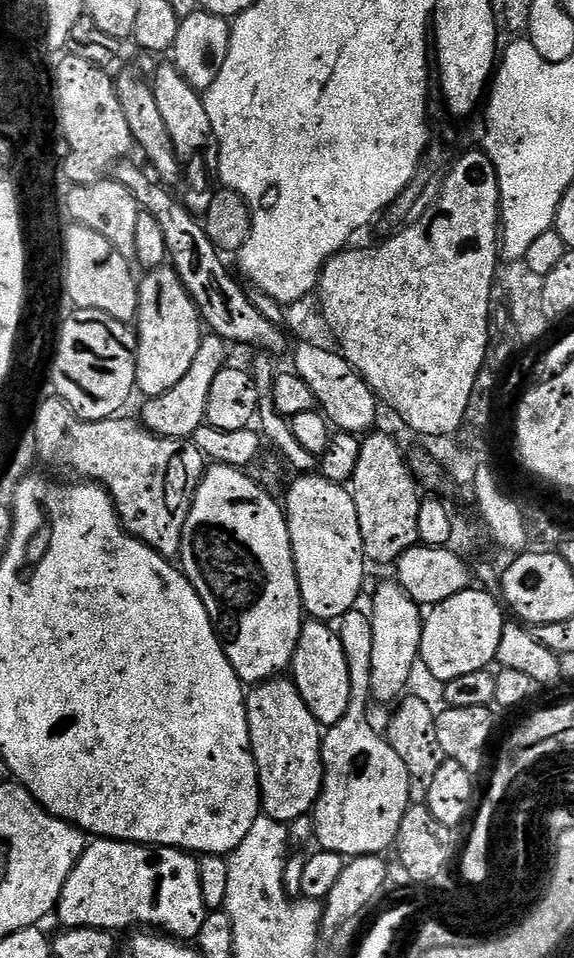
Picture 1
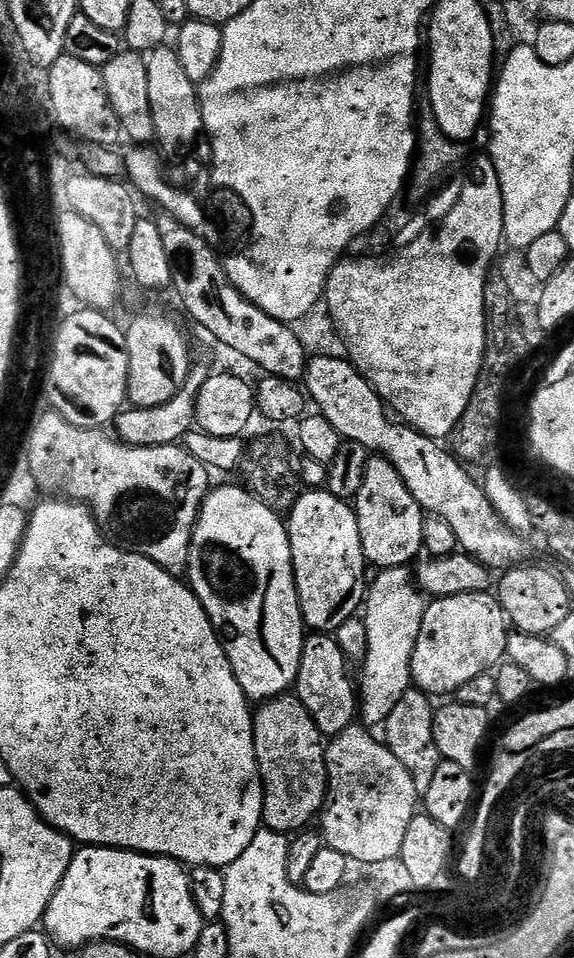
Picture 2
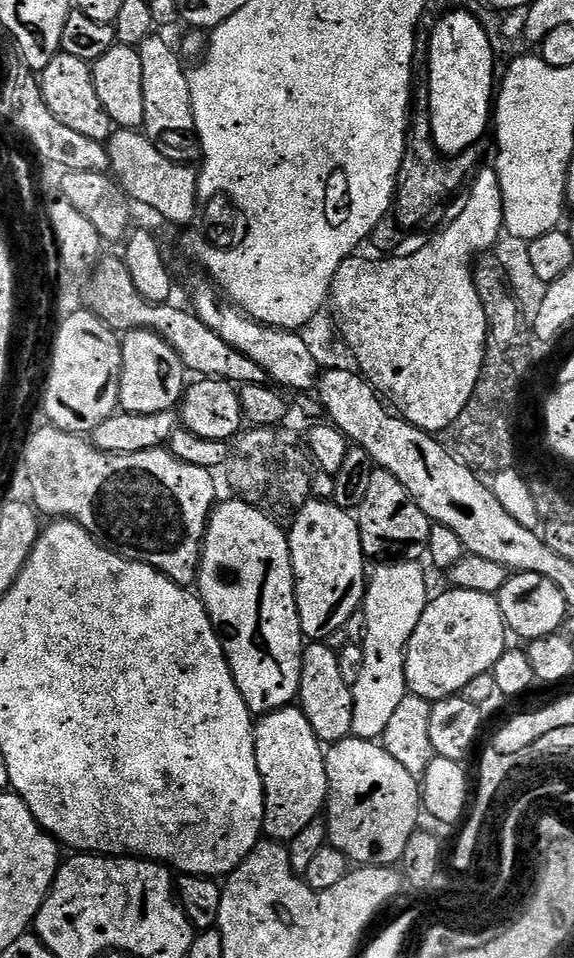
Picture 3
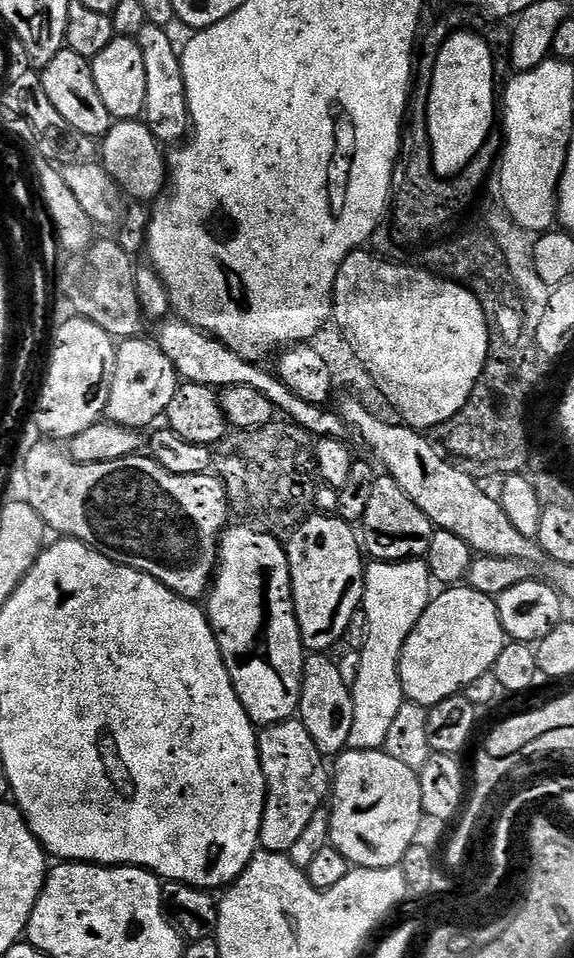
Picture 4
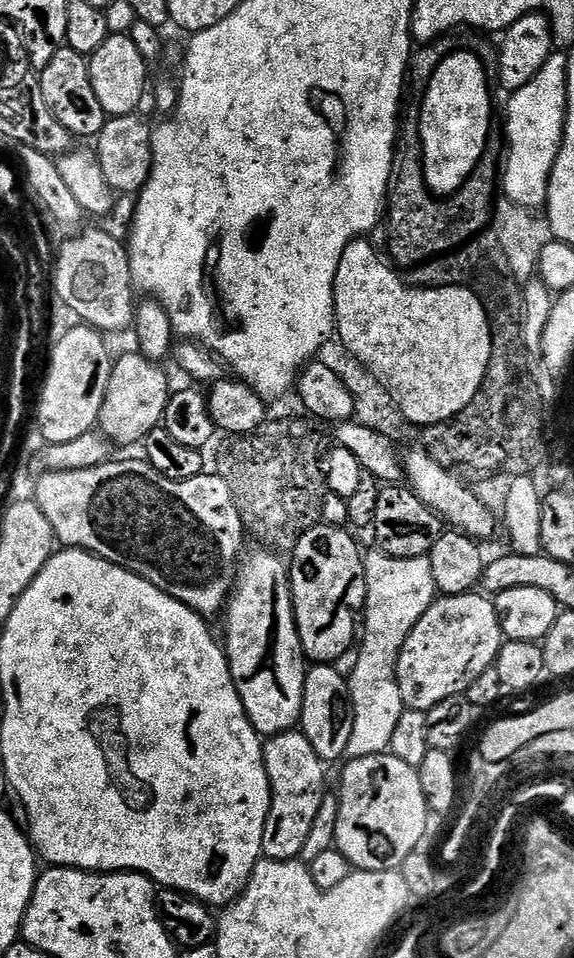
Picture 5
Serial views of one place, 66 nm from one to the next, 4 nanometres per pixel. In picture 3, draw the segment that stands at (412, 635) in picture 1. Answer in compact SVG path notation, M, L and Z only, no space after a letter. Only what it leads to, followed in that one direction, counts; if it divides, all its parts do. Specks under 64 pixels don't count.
M384 562L376 573L369 575L364 590L362 617L364 616L364 657L360 660L360 673L352 684L354 722L352 736L358 740L379 741L394 710L409 693L406 682L406 650L422 610L430 599L428 580L416 562Z

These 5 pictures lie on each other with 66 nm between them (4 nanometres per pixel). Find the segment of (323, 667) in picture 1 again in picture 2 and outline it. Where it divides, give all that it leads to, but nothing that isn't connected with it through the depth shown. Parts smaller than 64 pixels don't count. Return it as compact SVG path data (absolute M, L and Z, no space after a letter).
M312 634L304 641L298 678L294 685L296 699L306 706L321 736L331 738L349 731L352 719L358 716L358 688L348 677L350 661L332 634Z

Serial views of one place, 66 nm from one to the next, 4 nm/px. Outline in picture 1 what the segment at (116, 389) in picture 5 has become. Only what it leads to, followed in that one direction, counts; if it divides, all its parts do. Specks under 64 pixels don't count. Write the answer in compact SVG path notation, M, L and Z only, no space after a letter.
M161 266L145 271L139 281L140 301L134 321L134 331L136 334L136 347L134 355L136 357L136 387L145 397L161 396L166 394L166 390L174 390L182 378L186 378L186 370L190 370L194 362L194 356L199 350L200 339L202 337L202 321L200 312L196 309L196 303L192 300L182 282L182 278L176 273L176 269L171 266Z

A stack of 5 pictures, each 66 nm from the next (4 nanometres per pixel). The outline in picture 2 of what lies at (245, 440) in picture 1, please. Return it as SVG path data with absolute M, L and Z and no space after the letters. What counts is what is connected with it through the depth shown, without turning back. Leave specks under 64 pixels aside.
M197 363L188 373L186 382L181 386L180 392L174 394L174 398L170 398L170 402L166 402L162 406L150 406L149 408L125 407L116 415L114 421L115 435L123 444L134 444L136 446L166 446L167 444L180 444L182 441L183 448L198 457L209 470L218 468L235 471L246 451L245 441L241 437L214 438L214 434L193 430L196 423L196 399L202 390L202 386L206 386L209 375L210 368Z

